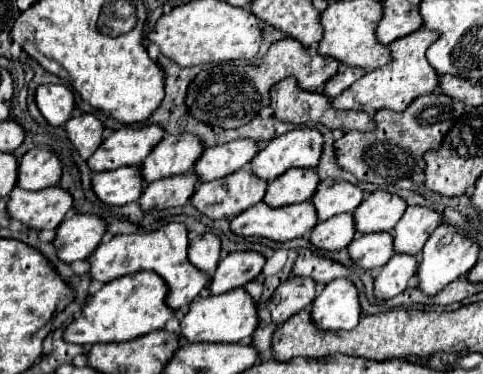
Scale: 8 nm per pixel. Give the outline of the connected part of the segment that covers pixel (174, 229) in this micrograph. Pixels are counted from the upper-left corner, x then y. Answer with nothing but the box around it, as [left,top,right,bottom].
[88,224,208,310]

